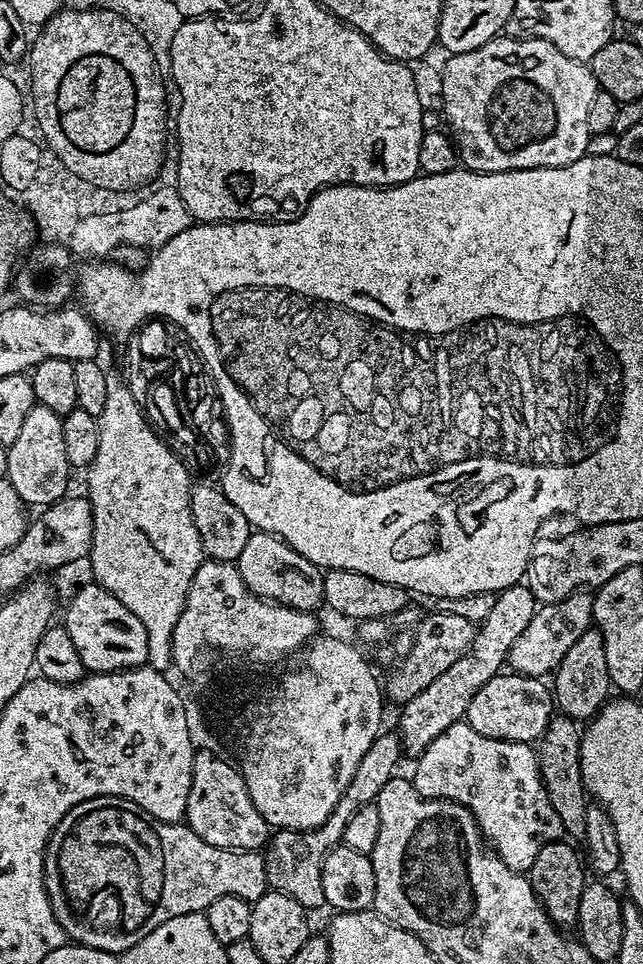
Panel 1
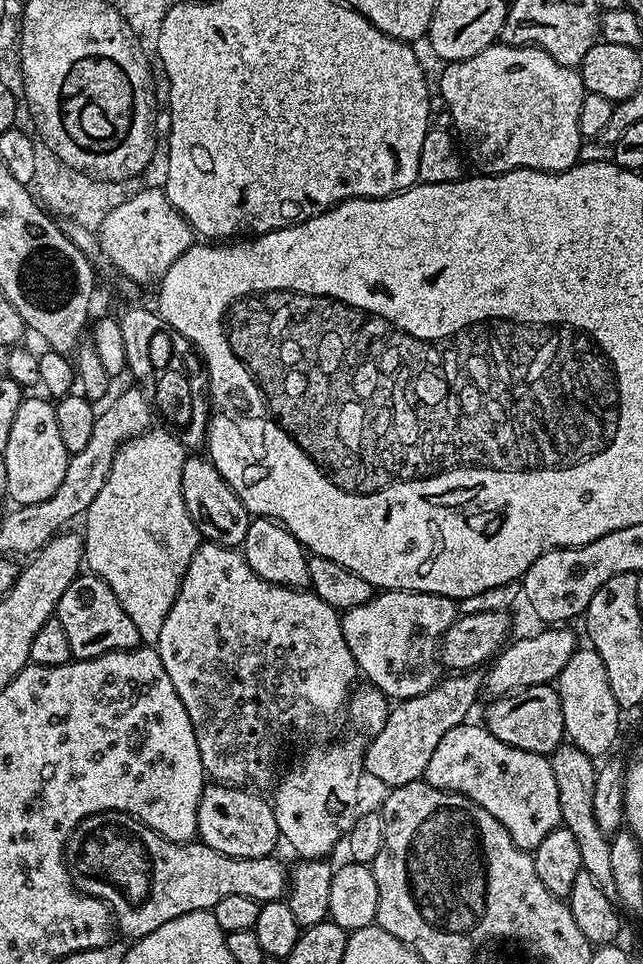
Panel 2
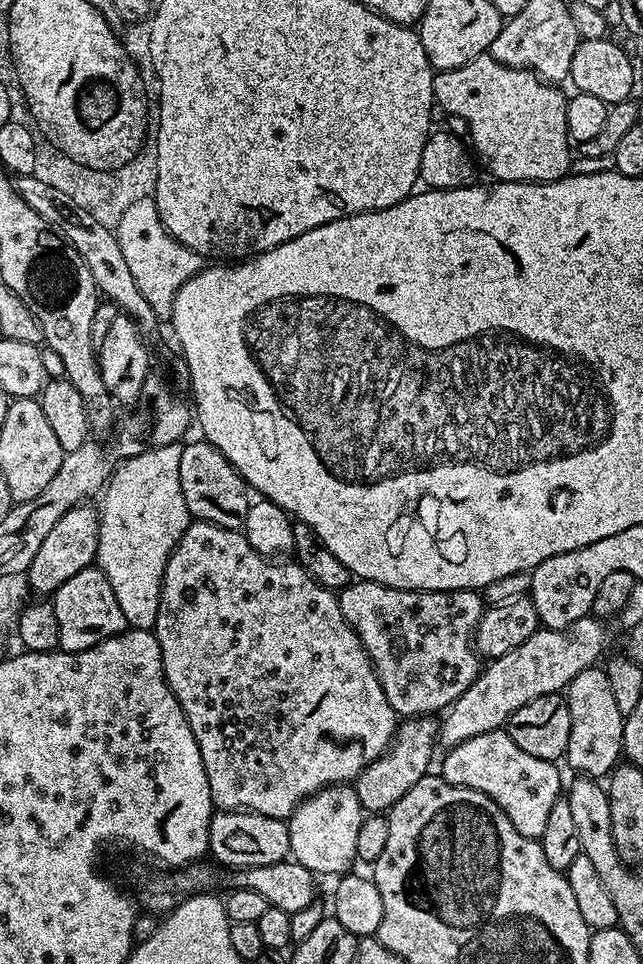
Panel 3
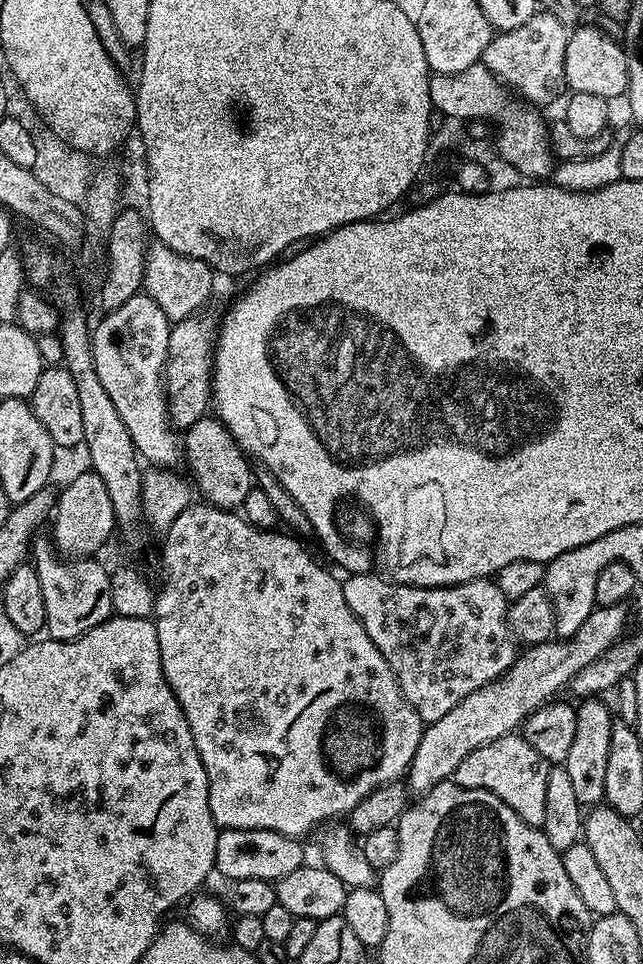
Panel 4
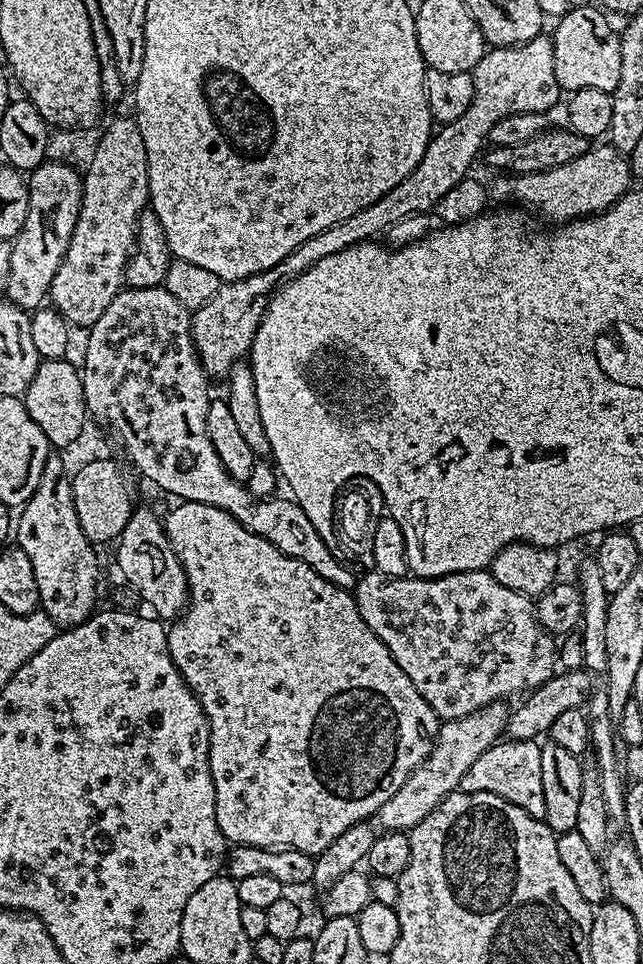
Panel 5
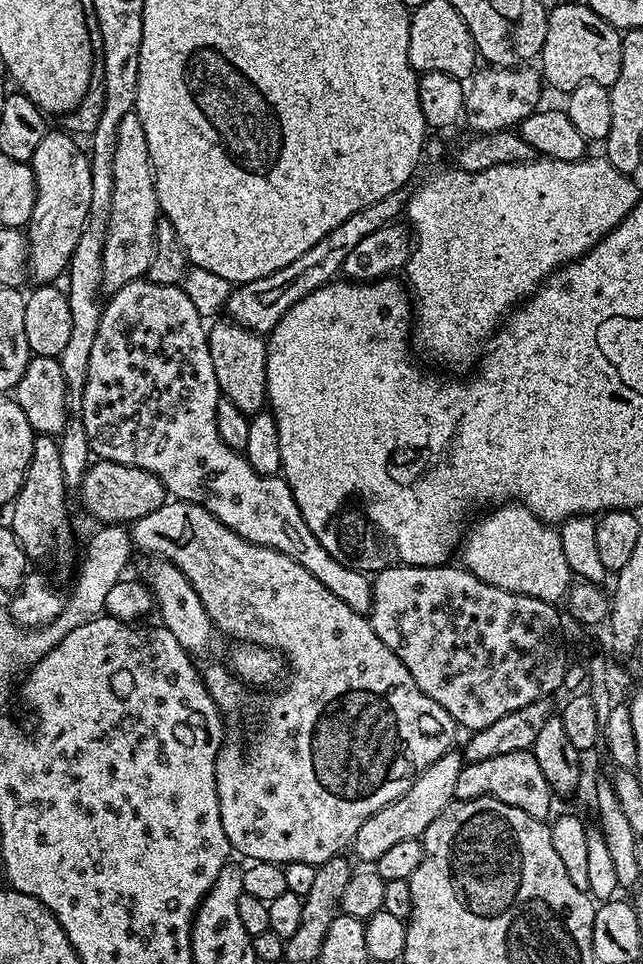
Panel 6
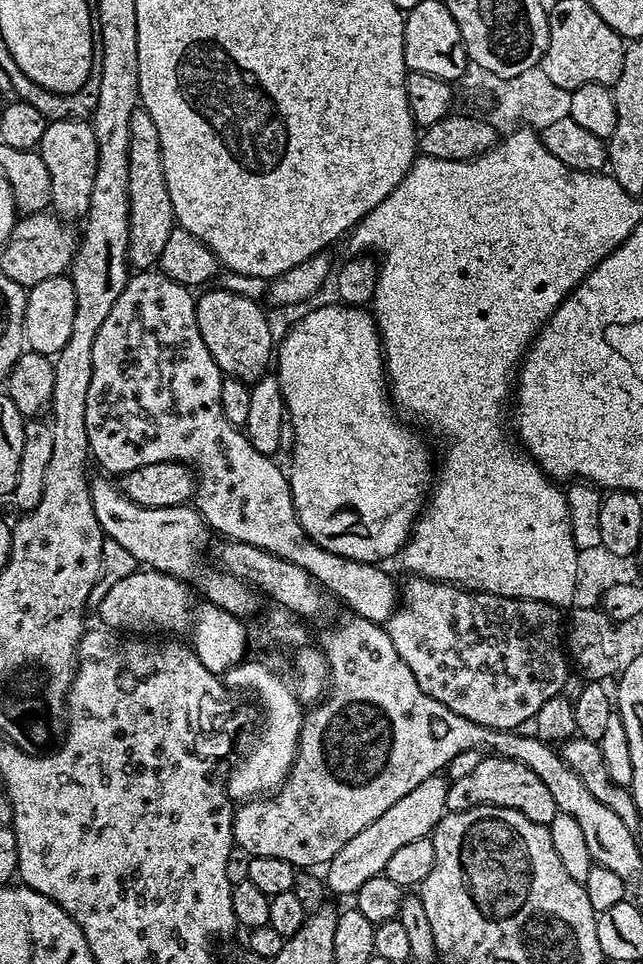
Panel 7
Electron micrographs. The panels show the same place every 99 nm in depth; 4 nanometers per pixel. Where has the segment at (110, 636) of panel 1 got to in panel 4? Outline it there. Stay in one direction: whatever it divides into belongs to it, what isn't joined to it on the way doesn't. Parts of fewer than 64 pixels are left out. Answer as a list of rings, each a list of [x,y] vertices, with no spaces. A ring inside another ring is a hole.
[[[40,534],[33,539],[30,560],[42,585],[42,602],[46,602],[44,626],[51,639],[73,640],[113,616],[110,594],[112,578],[109,569],[99,564],[99,559],[65,558],[56,551],[55,544],[47,535]]]

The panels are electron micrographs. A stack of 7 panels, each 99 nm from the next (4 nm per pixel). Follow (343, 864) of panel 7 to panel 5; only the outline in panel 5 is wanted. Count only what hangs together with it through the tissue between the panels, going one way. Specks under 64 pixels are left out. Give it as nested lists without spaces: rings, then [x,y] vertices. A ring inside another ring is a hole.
[[[503,699],[493,700],[474,714],[466,714],[466,718],[443,721],[428,757],[408,775],[402,786],[398,786],[398,794],[381,806],[379,827],[390,832],[408,832],[418,826],[418,822],[422,822],[422,818],[426,818],[426,814],[438,807],[451,792],[457,791],[462,774],[466,774],[466,770],[474,766],[474,761],[505,735],[510,708],[504,704],[507,703]]]

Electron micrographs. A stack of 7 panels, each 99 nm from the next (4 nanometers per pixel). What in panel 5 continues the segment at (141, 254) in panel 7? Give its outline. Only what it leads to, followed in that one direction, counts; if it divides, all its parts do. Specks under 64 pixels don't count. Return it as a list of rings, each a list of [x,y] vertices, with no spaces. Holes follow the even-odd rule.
[[[117,115],[104,129],[96,148],[91,149],[88,169],[83,169],[82,202],[78,222],[74,226],[74,234],[70,238],[70,246],[64,255],[64,264],[54,274],[54,282],[48,291],[51,307],[64,315],[69,325],[76,324],[83,330],[91,329],[102,314],[106,314],[106,306],[114,302],[114,298],[125,287],[124,267],[136,246],[136,223],[148,202],[148,159],[146,158],[146,142],[142,142],[142,130],[138,130],[135,119],[131,115]]]

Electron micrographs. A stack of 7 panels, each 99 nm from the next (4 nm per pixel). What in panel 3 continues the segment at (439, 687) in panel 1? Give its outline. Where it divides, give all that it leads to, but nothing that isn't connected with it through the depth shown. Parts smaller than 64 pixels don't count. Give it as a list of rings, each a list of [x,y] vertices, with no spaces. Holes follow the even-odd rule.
[[[435,715],[413,716],[397,727],[388,749],[374,762],[370,762],[370,766],[361,770],[354,781],[358,802],[365,813],[387,813],[394,802],[398,802],[398,798],[406,794],[406,790],[411,790],[422,777],[429,775],[431,768],[428,767],[432,764],[432,751],[438,748],[439,735],[440,725]]]

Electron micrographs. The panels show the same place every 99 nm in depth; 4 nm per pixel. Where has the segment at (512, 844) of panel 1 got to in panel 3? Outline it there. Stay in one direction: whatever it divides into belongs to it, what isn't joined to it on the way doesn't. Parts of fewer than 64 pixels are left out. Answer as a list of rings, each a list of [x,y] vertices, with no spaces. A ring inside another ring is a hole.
[[[495,728],[486,734],[474,734],[458,746],[443,753],[444,761],[438,764],[439,775],[447,784],[459,788],[478,790],[486,794],[514,822],[514,830],[531,840],[539,840],[542,830],[546,830],[546,821],[556,800],[561,799],[560,772],[550,760],[534,758],[526,754],[514,743],[514,738],[504,728]]]

